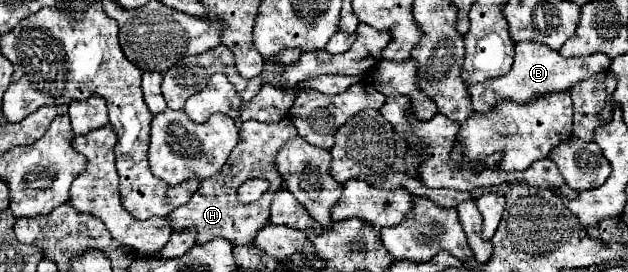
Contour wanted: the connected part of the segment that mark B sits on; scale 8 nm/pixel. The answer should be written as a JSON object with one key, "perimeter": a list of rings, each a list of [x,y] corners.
{"perimeter":[[[521,41],[515,43],[515,61],[513,69],[497,79],[491,79],[487,83],[469,85],[468,93],[474,111],[485,113],[503,101],[515,101],[515,103],[529,103],[533,99],[539,99],[541,95],[569,91],[575,83],[585,81],[587,77],[607,71],[611,59],[607,55],[583,55],[583,57],[563,57],[559,51],[549,49],[543,43],[535,41]]]}

